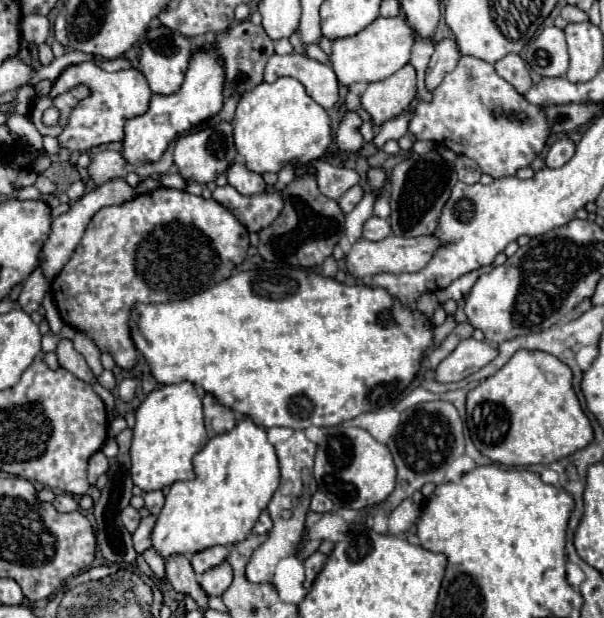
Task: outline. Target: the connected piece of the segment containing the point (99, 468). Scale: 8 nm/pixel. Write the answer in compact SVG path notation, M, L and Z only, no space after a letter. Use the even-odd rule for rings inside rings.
M97 451L97 453L89 459L89 483L95 485L95 481L99 479L99 475L107 473L107 469L109 469L107 457L105 457L101 451Z

